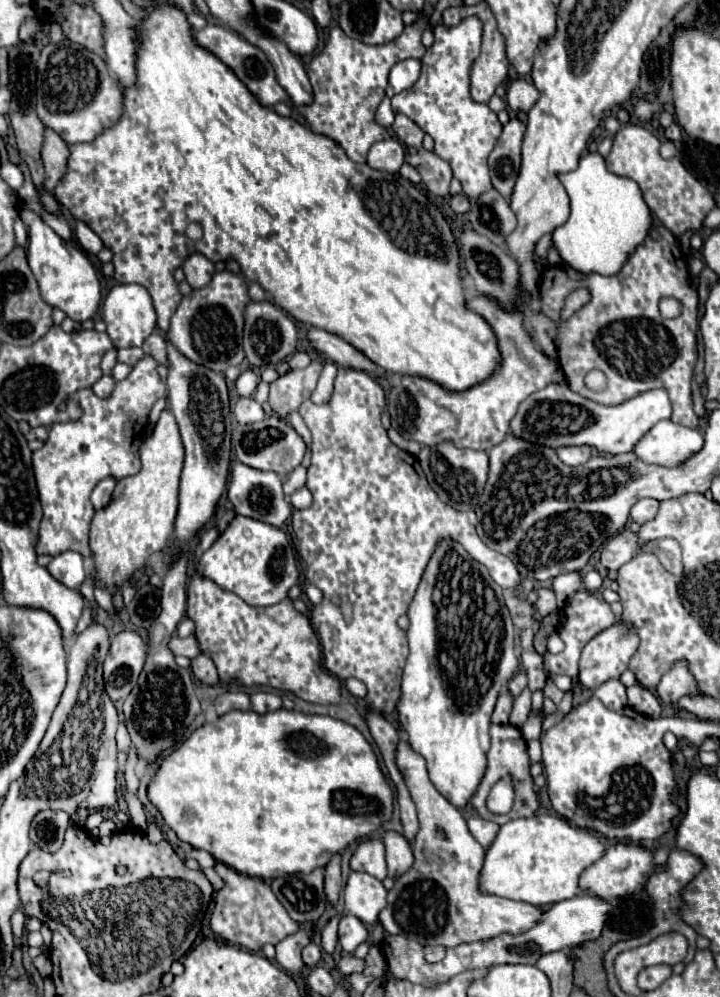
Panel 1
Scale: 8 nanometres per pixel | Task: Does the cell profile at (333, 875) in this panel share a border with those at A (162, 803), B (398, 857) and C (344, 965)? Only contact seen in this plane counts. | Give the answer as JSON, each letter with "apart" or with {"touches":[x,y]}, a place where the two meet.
{"A":{"touches":[331,857]},"B":"apart","C":"apart"}

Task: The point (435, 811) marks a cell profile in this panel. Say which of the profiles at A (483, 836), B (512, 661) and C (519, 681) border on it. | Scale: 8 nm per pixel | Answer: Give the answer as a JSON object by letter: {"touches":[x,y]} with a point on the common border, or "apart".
{"A":{"touches":[473,835]},"B":{"touches":[428,776]},"C":"apart"}

